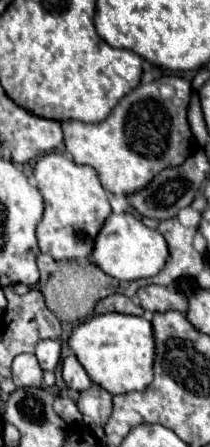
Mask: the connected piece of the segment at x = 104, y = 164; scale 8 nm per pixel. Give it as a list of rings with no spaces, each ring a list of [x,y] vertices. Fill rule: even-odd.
[[[163,76],[151,84],[139,84],[121,98],[103,122],[63,122],[65,146],[75,164],[87,164],[97,170],[105,190],[119,196],[131,196],[131,192],[145,188],[163,168],[175,168],[193,154],[193,134],[187,122],[189,96],[191,84],[181,76]],[[163,86],[173,88],[173,96],[167,96],[167,100],[161,96]]]

